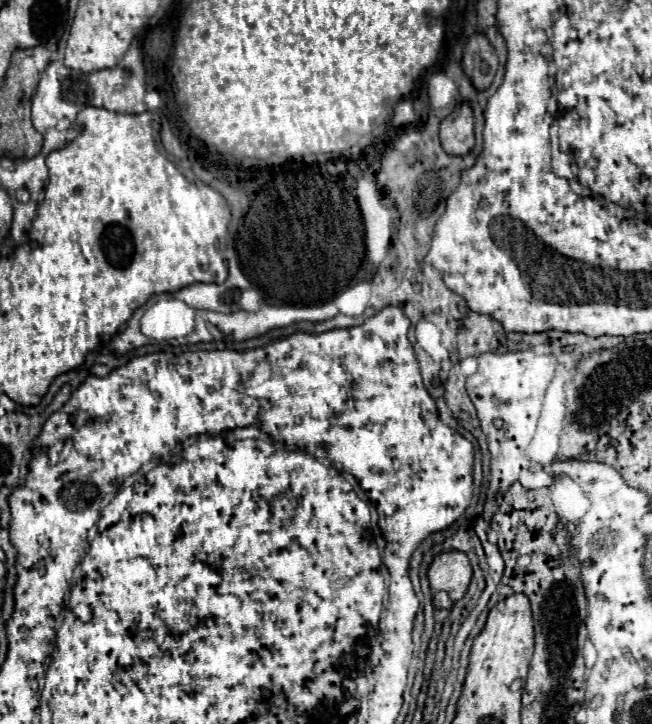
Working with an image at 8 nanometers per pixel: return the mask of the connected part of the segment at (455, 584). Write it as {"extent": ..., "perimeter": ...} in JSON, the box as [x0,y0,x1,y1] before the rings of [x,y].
{"extent":[428,551,472,603],"perimeter":[[[460,551],[440,553],[438,557],[434,557],[428,569],[428,579],[430,579],[432,591],[442,589],[450,595],[452,603],[456,603],[468,591],[468,585],[472,579],[472,565],[468,557]]]}

